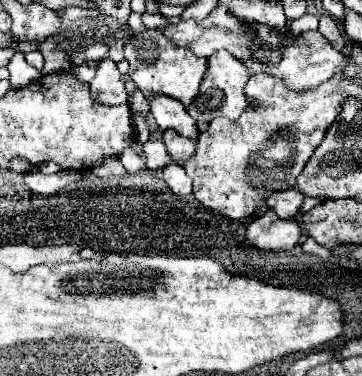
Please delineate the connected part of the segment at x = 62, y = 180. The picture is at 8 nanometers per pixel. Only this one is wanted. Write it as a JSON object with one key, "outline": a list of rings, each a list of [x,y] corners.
{"outline":[[[60,170],[58,174],[50,174],[50,176],[38,174],[38,172],[24,174],[24,182],[28,184],[28,188],[38,194],[54,194],[54,192],[62,190],[64,186],[78,182],[80,178],[82,178],[82,174],[74,172],[74,170]]]}

